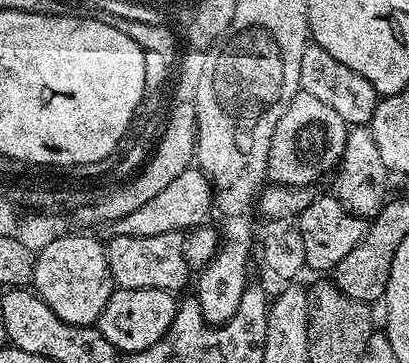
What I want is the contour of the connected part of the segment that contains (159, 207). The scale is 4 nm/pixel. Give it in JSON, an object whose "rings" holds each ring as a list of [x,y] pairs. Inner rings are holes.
{"rings":[[[191,166],[174,178],[161,193],[155,194],[151,202],[139,206],[139,210],[119,218],[111,225],[113,236],[130,236],[131,238],[151,238],[151,234],[184,233],[186,230],[199,228],[210,223],[209,215],[215,212],[215,189],[201,169]]]}

